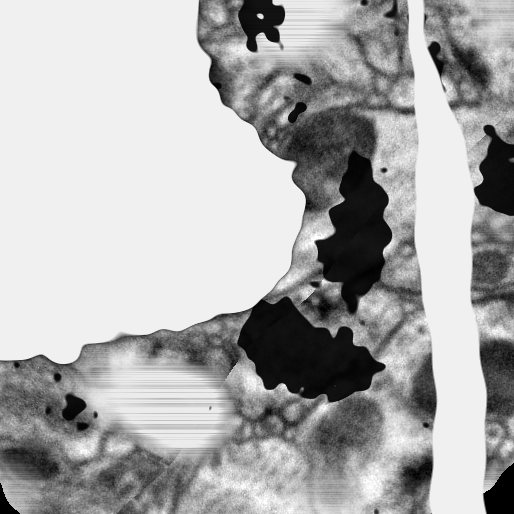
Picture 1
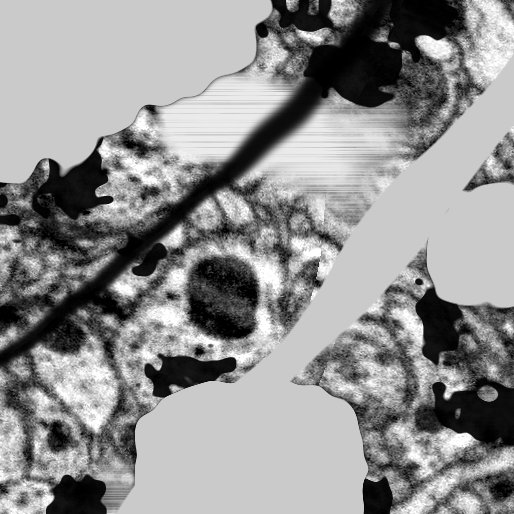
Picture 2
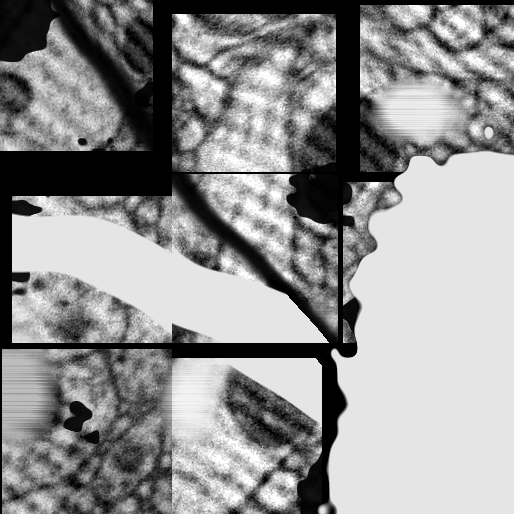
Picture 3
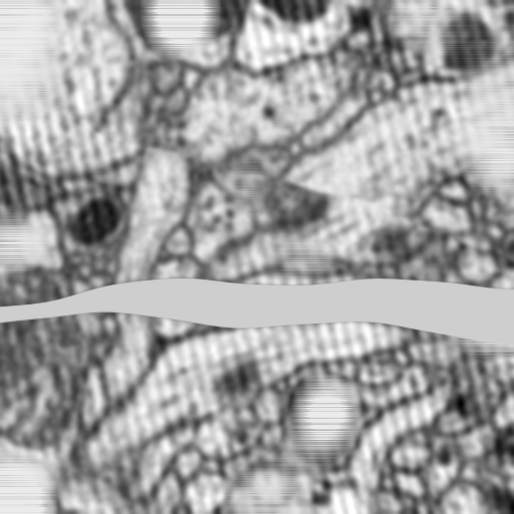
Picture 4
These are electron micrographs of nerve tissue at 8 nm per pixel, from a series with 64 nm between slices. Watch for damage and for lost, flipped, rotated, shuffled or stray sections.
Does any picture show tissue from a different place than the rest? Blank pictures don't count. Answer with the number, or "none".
2

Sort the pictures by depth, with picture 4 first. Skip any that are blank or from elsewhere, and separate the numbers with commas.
4, 1, 3

